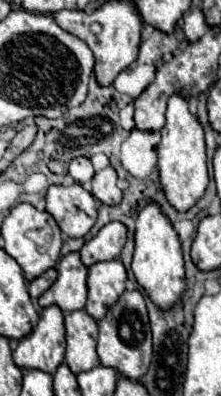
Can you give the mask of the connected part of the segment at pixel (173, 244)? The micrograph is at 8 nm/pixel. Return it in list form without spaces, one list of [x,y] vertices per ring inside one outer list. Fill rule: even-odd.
[[[150,202],[140,210],[136,220],[136,248],[132,258],[132,270],[136,280],[146,288],[148,296],[160,306],[168,308],[176,298],[180,298],[184,290],[184,258],[182,258],[182,244],[178,234],[170,222],[170,218],[162,212],[156,202]]]

